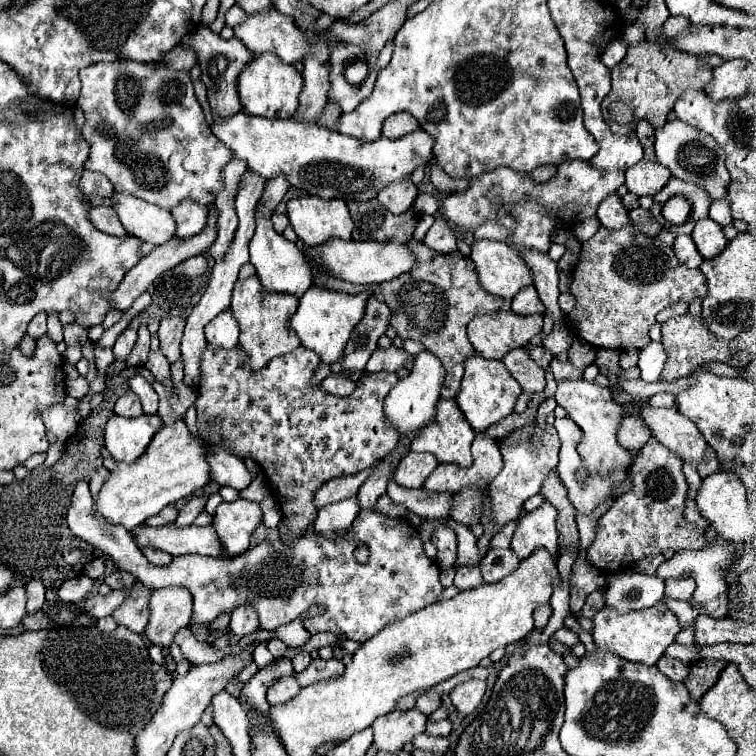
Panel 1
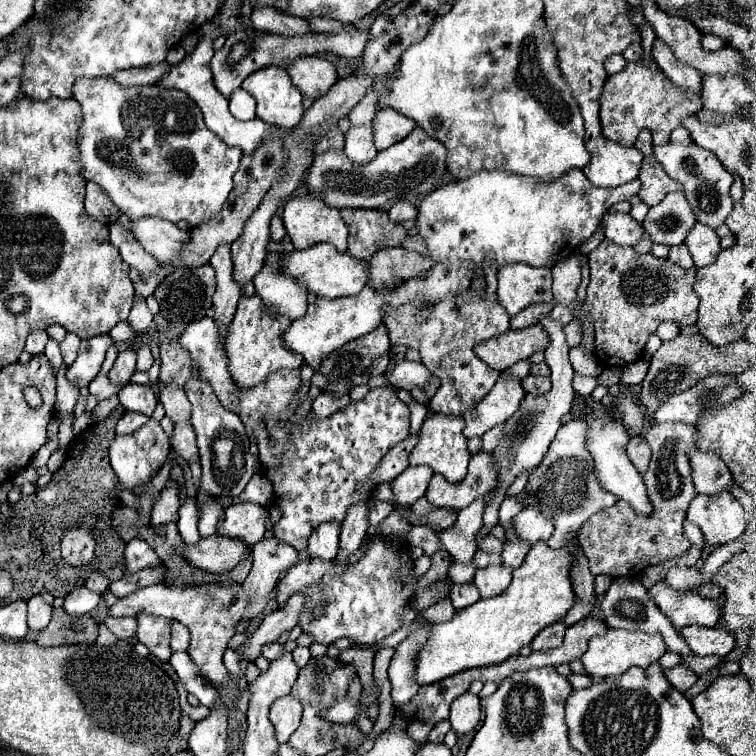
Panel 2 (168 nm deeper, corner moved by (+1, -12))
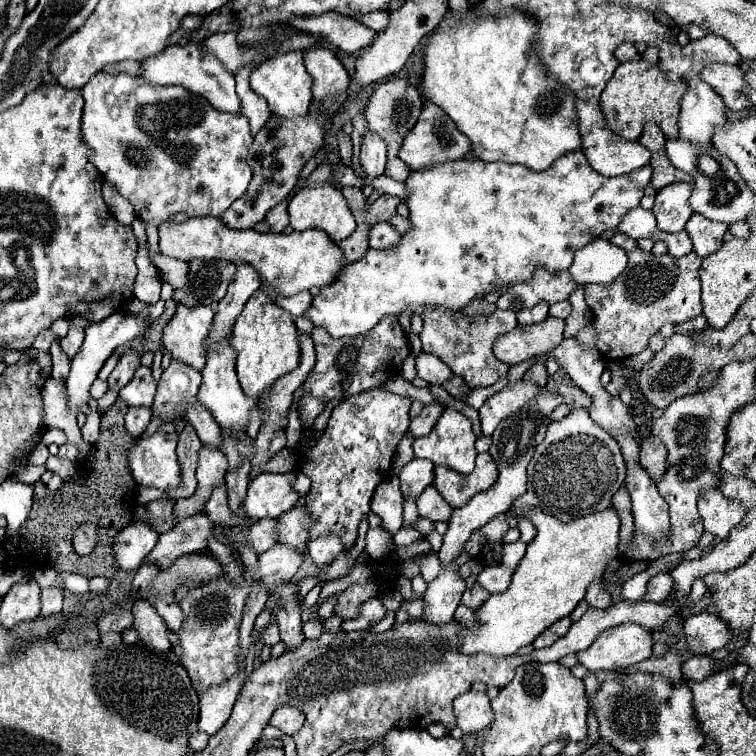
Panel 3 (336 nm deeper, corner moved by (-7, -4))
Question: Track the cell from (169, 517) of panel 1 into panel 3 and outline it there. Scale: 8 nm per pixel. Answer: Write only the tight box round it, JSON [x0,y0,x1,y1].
[168,424,202,500]

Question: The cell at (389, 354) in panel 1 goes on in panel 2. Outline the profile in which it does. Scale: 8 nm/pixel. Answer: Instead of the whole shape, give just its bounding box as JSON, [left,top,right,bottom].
[384,360,430,390]

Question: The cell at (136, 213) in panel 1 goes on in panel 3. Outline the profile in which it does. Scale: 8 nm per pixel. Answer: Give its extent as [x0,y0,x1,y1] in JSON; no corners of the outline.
[158,216,346,296]

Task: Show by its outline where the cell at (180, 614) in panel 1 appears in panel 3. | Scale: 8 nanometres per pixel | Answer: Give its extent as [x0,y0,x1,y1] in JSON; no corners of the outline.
[132,600,170,652]

